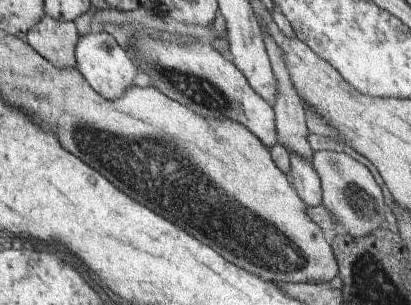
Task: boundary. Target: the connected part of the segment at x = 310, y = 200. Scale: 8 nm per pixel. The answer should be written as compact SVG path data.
M289 151L292 171L291 183L294 185L297 196L309 207L318 207L322 204L322 184L312 163L304 161L300 156Z

